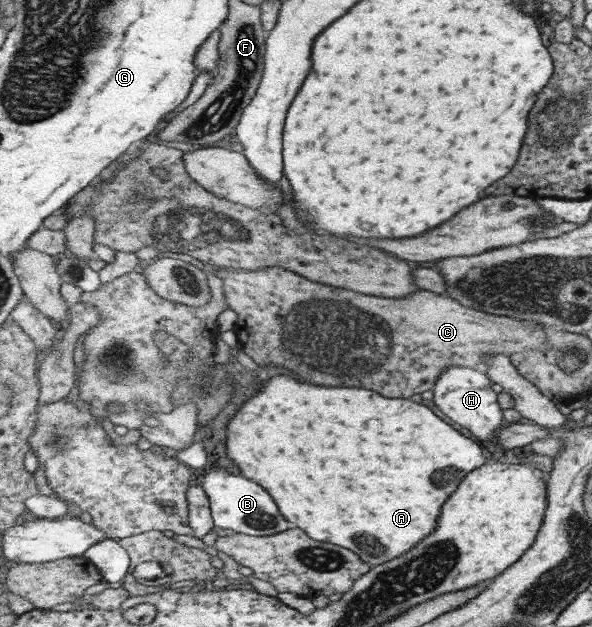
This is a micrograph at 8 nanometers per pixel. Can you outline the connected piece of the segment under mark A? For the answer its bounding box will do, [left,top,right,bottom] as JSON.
[226,374,491,568]

